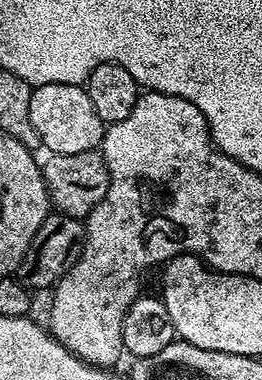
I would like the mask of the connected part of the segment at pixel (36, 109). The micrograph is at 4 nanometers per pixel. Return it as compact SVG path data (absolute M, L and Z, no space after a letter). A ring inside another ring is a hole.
M46 83L35 86L30 95L30 123L34 123L34 131L38 131L40 144L49 154L90 153L99 150L104 140L106 123L94 111L94 103L90 103L90 95L84 85L70 83Z

